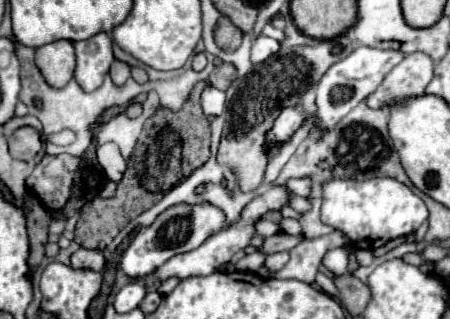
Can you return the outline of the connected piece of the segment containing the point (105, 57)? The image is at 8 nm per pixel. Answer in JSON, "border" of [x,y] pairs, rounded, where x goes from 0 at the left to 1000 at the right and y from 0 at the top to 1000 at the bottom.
{"border":[[[222,103],[209,110],[204,122],[191,122],[187,135],[164,135],[164,154],[169,154],[164,248],[191,292],[204,292],[227,266],[253,191],[249,122],[236,103]]]}

